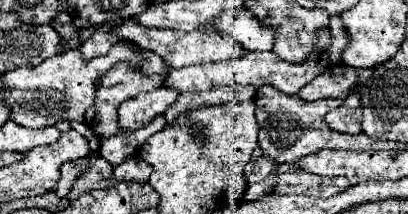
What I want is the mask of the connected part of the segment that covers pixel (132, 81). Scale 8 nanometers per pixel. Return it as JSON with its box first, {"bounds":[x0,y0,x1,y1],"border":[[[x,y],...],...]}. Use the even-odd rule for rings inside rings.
{"bounds":[96,63,166,137],"border":[[[116,63],[108,69],[96,83],[96,133],[100,137],[112,137],[118,129],[118,107],[126,101],[136,97],[140,91],[154,91],[162,87],[166,75],[148,75],[142,71],[140,65],[130,63]]]}

